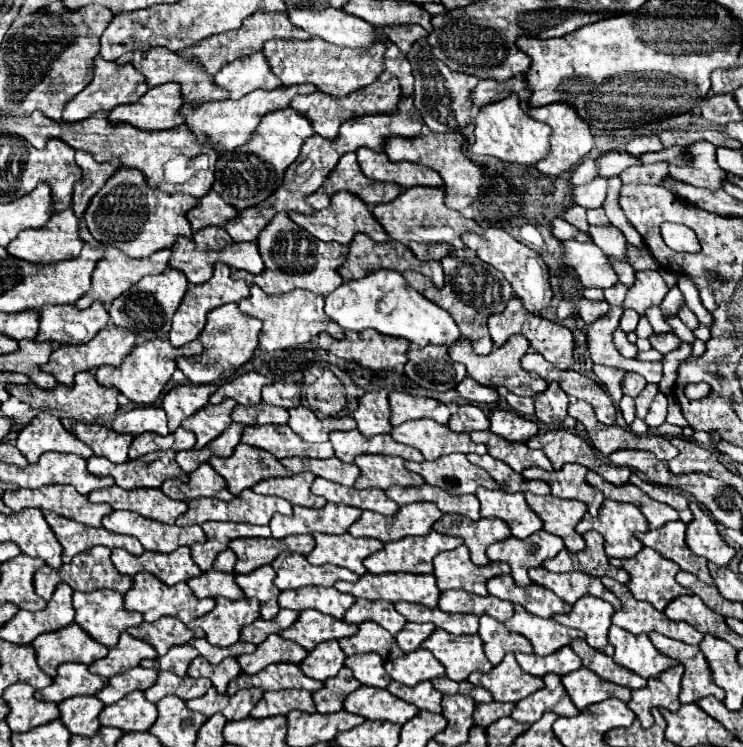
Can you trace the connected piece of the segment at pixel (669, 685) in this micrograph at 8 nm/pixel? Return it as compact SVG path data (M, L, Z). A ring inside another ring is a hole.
M676 664L674 668L662 672L662 676L650 678L646 688L632 690L628 708L636 714L642 728L650 728L654 724L654 718L650 714L652 708L666 708L670 712L676 712L680 708L678 692L680 692L682 672L684 672L682 664Z

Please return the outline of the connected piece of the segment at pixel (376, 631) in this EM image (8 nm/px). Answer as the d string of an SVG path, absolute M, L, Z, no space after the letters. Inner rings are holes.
M362 622L358 626L358 634L342 638L338 642L346 656L362 654L362 652L376 652L378 656L382 656L382 660L394 660L404 654L396 638L390 632L386 632L382 626L378 626L376 622Z

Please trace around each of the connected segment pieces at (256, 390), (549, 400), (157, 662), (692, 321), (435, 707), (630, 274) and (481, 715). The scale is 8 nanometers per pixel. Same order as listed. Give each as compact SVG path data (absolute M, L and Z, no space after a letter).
M246 372L234 380L228 380L218 386L216 394L210 398L210 404L220 404L226 398L234 398L242 406L252 406L260 402L260 392L266 384L272 380L258 374L258 372Z
M550 382L544 392L534 396L534 406L536 406L536 418L544 424L554 424L570 432L578 424L578 420L574 420L568 414L568 396L554 382Z
M190 644L174 646L164 656L154 658L152 660L152 668L156 668L156 670L168 670L168 672L174 672L178 676L186 676L186 668L188 668L188 664L196 656L198 656L198 652L194 648L190 648Z
M682 304L682 308L678 310L678 316L680 316L680 320L682 320L690 330L694 330L694 328L698 326L698 318L696 318L696 314L694 314L686 304Z
M392 682L388 686L388 692L394 694L396 698L400 698L400 700L416 704L420 710L428 710L428 712L434 712L434 714L440 712L442 694L432 686L432 682L420 682L416 686L404 686L404 684Z
M610 258L610 266L620 276L622 284L626 284L626 286L634 284L634 268L626 260L614 260L614 258Z
M490 702L490 704L478 704L474 710L474 724L488 728L492 722L510 716L514 710L514 704L502 704L502 702Z

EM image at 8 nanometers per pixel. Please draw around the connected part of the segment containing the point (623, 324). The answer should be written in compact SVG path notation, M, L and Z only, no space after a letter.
M624 308L624 314L622 314L622 320L620 320L620 328L624 332L634 332L636 330L636 324L640 320L640 314L632 308Z

